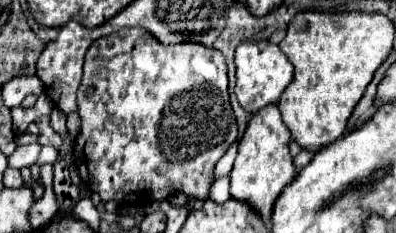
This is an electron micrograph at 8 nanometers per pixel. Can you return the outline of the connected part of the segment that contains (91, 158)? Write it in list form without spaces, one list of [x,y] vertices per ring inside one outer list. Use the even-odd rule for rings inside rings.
[[[142,28],[118,30],[116,34],[110,34],[108,38],[100,38],[90,46],[90,50],[86,54],[86,62],[84,62],[84,78],[78,88],[78,114],[80,114],[82,122],[80,122],[80,134],[74,144],[74,160],[76,160],[76,168],[80,172],[80,178],[90,186],[92,192],[100,194],[102,202],[114,200],[122,206],[160,202],[160,200],[166,200],[172,192],[182,192],[188,198],[206,200],[210,194],[210,186],[214,182],[216,162],[226,154],[226,150],[238,138],[236,118],[234,118],[234,112],[232,112],[230,100],[228,100],[228,78],[226,78],[224,56],[218,50],[206,48],[202,44],[192,44],[192,42],[164,46],[158,40],[152,40],[152,36],[148,32],[142,32]],[[90,86],[94,86],[92,94],[88,94]]]

